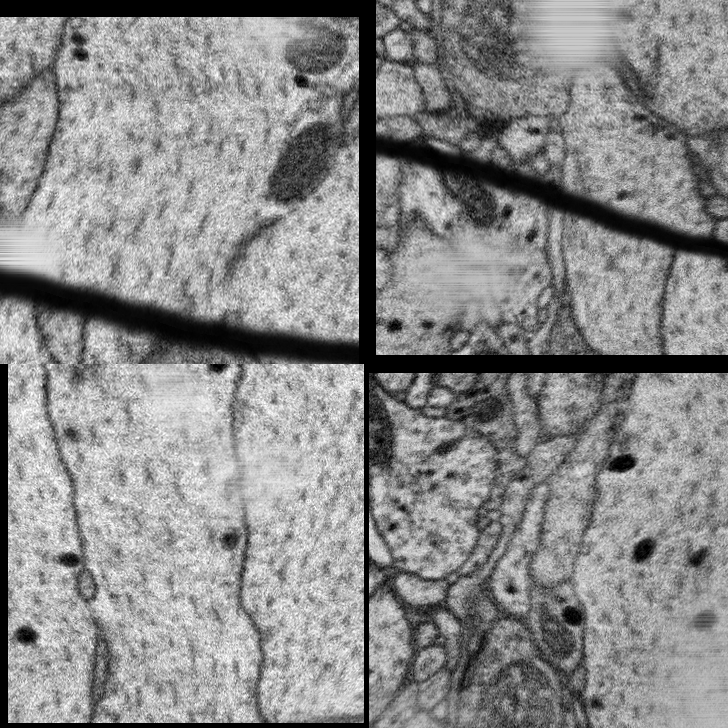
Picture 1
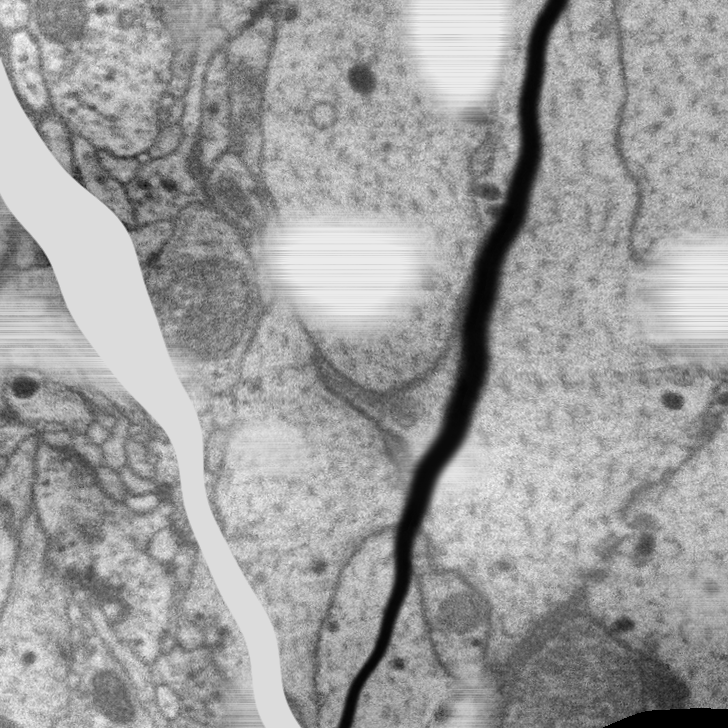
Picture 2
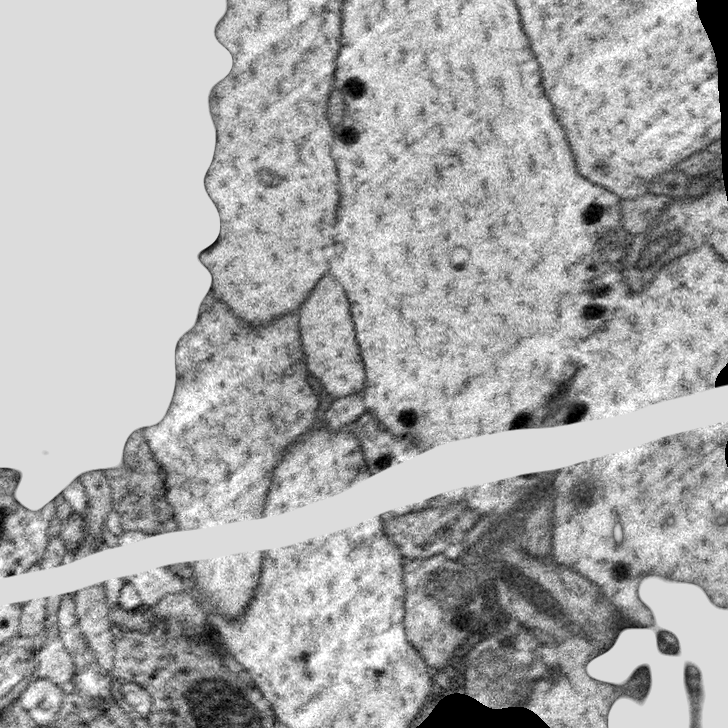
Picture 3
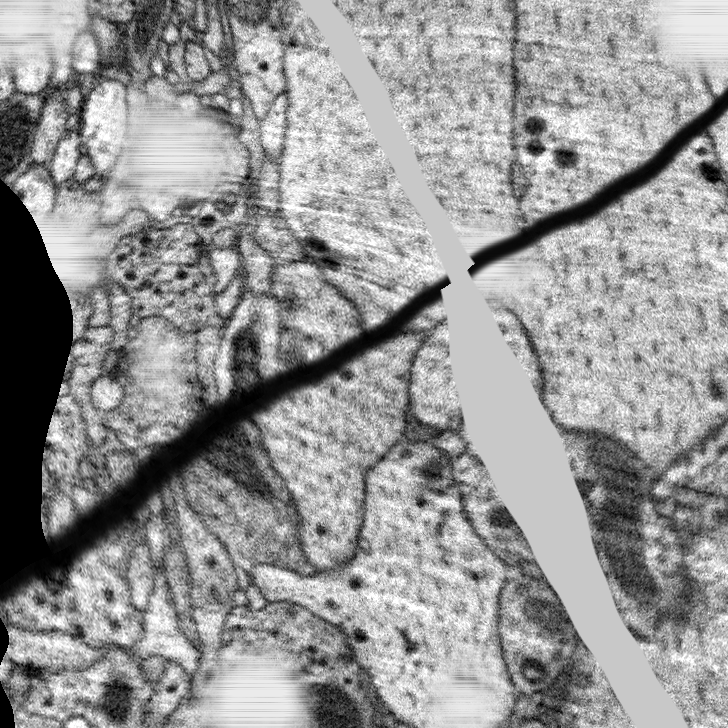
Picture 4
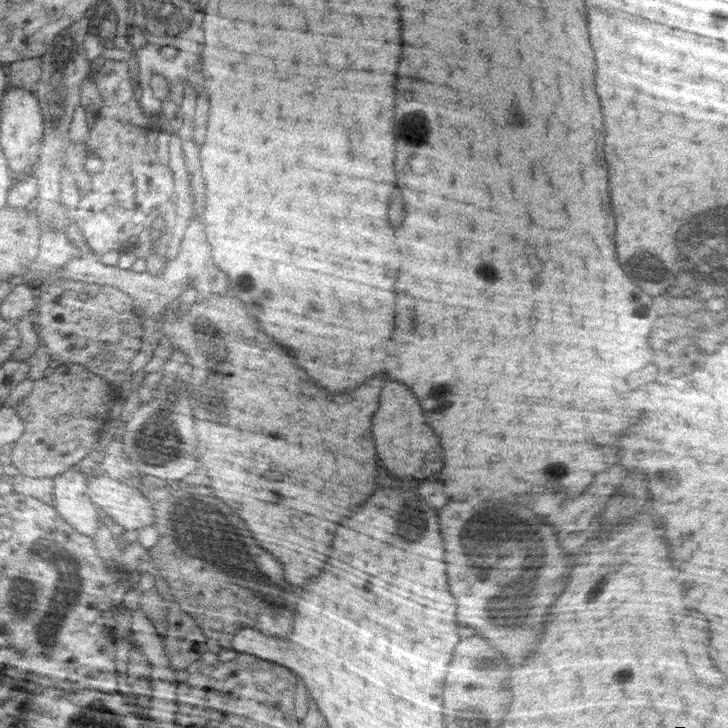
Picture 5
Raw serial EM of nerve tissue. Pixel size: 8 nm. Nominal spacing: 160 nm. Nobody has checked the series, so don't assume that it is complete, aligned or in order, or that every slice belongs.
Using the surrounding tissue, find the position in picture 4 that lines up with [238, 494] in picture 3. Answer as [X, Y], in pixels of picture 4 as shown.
[340, 528]

